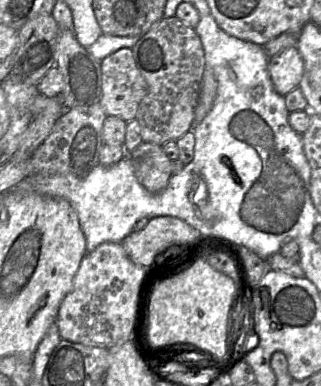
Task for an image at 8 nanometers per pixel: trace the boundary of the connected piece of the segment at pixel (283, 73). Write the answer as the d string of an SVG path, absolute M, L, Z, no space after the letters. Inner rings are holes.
M292 46L270 57L268 68L276 92L285 96L299 87L304 73L304 60L297 46Z

